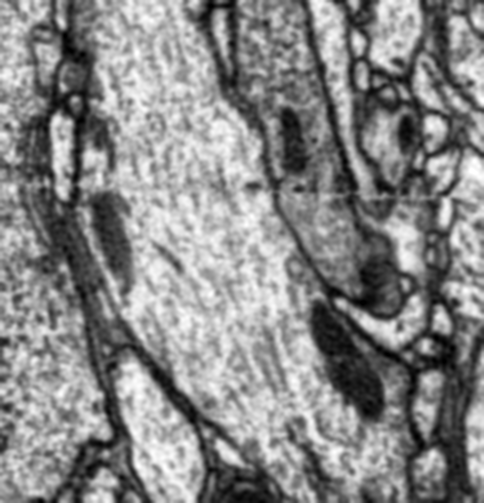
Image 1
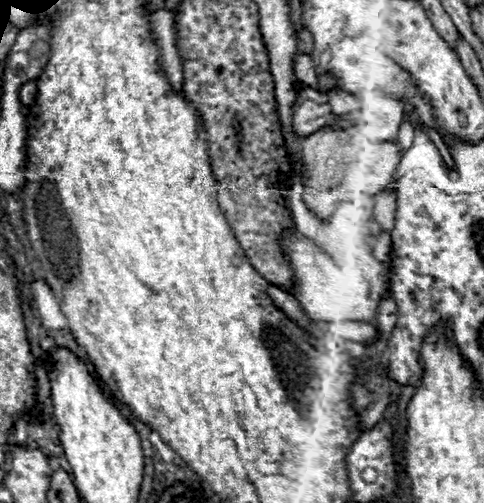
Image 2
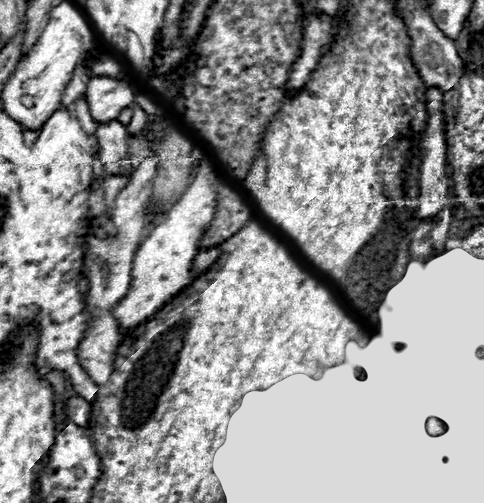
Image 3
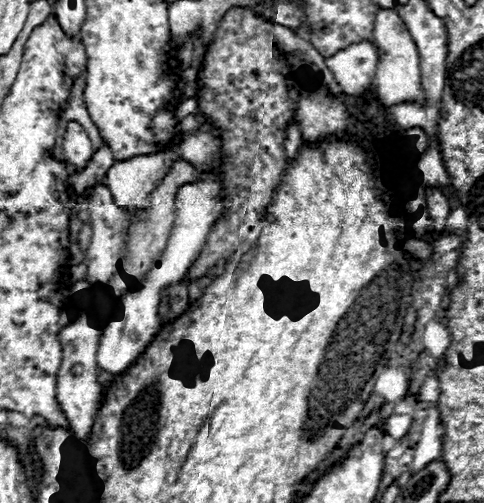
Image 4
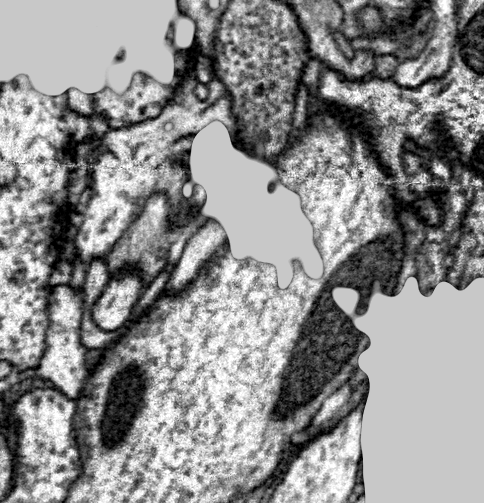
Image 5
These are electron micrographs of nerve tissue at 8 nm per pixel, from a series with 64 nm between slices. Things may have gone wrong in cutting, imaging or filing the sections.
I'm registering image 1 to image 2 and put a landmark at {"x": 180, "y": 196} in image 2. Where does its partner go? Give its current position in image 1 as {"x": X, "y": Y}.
{"x": 236, "y": 203}

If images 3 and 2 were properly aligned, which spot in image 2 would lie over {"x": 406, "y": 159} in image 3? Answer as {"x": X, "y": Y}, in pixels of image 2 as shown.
{"x": 38, "y": 133}

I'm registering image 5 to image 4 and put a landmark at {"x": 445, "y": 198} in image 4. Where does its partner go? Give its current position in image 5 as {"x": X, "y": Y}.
{"x": 452, "y": 159}

